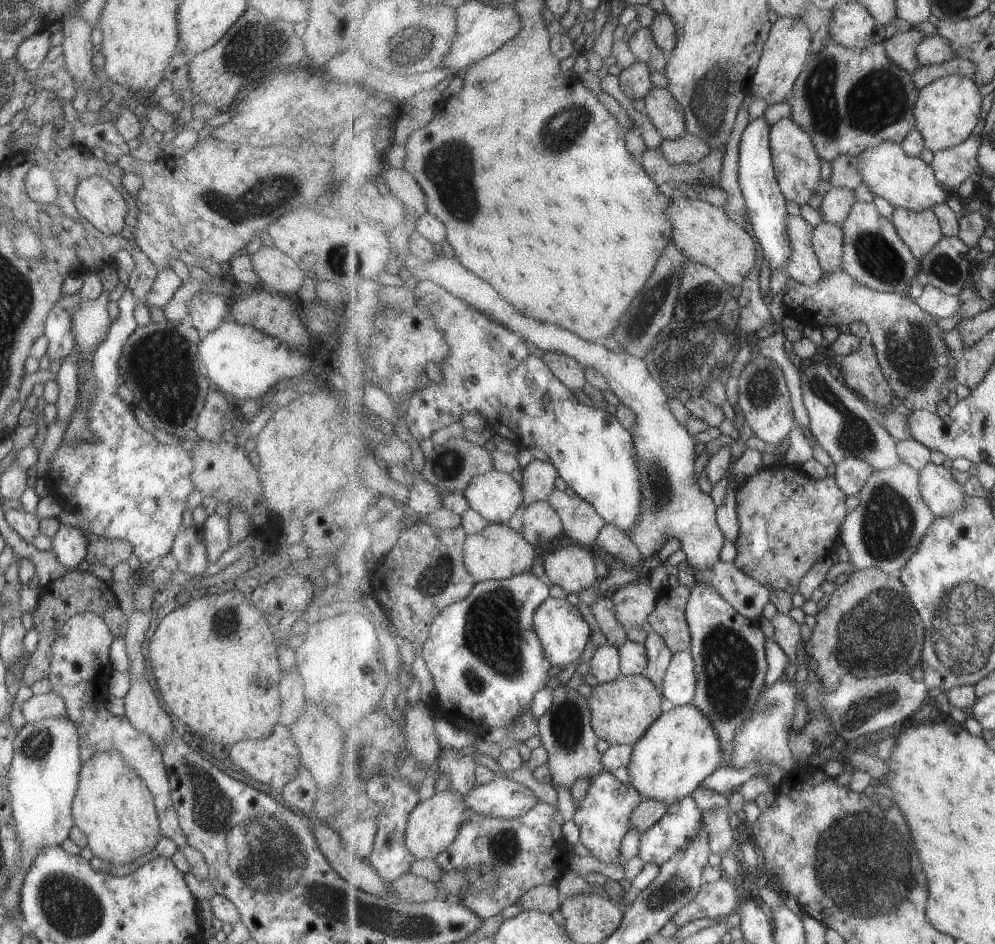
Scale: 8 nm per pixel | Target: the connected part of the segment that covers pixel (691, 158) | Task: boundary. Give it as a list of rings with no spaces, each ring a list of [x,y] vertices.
[[[686,133],[684,138],[663,140],[659,149],[665,160],[670,164],[698,164],[712,152],[709,142],[695,134]]]

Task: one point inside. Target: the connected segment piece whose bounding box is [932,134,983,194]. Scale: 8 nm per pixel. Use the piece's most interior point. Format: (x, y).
(954, 166)

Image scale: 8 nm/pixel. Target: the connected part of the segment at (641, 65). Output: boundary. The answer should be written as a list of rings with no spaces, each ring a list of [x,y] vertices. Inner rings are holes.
[[[637,60],[632,66],[622,70],[621,88],[627,96],[634,100],[645,98],[652,92],[656,83],[652,80],[653,70],[648,62]]]

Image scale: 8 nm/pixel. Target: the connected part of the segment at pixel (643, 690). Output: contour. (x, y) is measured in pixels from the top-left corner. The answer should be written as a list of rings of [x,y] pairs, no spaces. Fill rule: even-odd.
[[[623,675],[614,682],[599,683],[588,698],[594,728],[602,739],[612,745],[636,745],[665,713],[668,706],[664,698],[656,683],[644,675]]]

